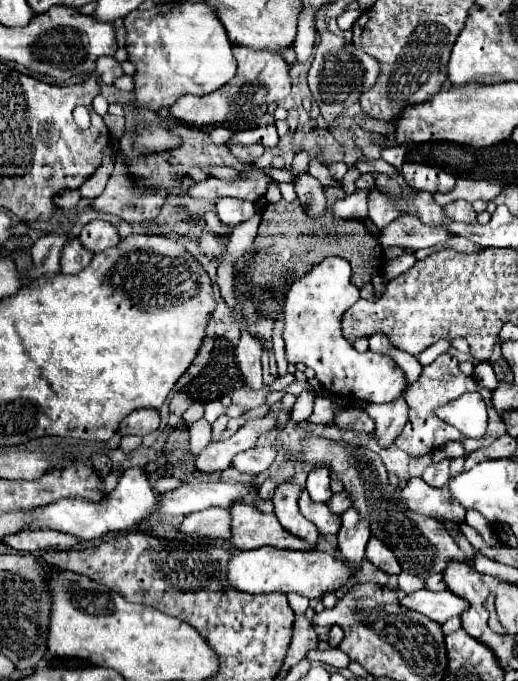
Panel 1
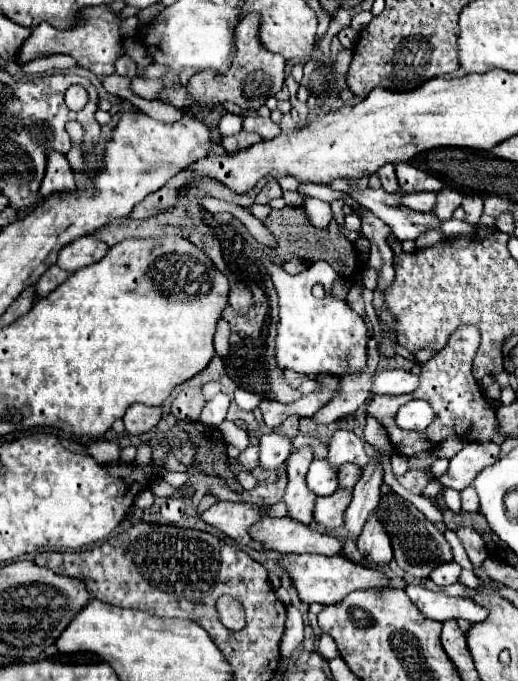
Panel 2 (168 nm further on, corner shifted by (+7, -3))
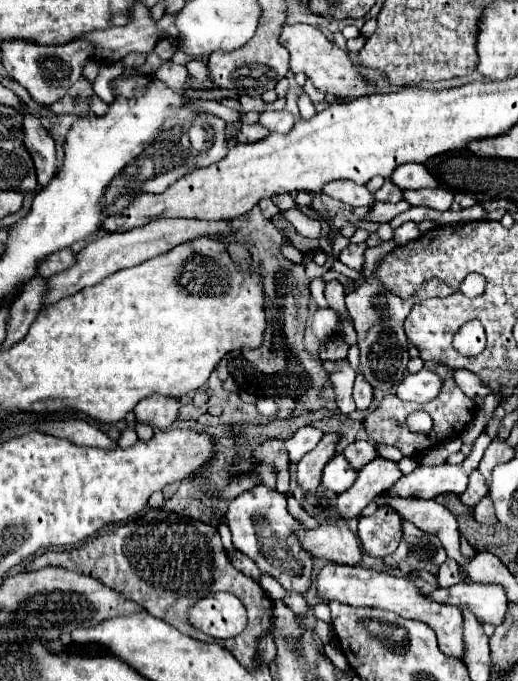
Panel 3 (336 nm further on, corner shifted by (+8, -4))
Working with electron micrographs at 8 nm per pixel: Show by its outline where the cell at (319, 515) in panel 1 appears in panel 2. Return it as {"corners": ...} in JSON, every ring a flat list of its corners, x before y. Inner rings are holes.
{"corners":[[339,488,331,496,319,498,315,504,315,514,313,514,317,524,331,528,331,530,343,526,343,520,345,520,343,514,345,514,345,508,351,504,351,498,353,498,353,492,345,488]]}

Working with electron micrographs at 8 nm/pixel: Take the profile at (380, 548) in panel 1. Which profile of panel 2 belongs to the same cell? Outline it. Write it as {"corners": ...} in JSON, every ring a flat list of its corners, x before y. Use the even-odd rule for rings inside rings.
{"corners":[[371,514,369,520,365,522,365,528,357,538,357,546,369,564,381,566,381,564,389,564,393,558,389,534,385,532,385,526,375,514]]}

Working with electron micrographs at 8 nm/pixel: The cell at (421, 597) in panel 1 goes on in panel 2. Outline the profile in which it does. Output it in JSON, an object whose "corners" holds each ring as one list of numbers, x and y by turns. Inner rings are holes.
{"corners":[[411,582,405,588,405,592,425,616,431,616,431,620,437,620,437,622,445,622,449,618,465,618,469,622,483,622,489,616,489,610,479,606,473,598,431,592,421,582]]}

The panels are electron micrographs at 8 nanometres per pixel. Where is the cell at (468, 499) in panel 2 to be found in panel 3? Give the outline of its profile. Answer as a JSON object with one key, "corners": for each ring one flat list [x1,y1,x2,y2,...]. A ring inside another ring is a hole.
{"corners":[[482,497,474,507,472,507,472,517,476,517,476,521,480,523,496,523,496,517,494,517,494,507,492,507,492,501,488,497]]}

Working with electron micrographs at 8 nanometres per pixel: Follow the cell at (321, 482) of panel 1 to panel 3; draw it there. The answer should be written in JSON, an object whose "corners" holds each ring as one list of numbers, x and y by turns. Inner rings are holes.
{"corners":[[342,455,332,457,322,471,322,485,334,493,342,493,356,481,356,471]]}

